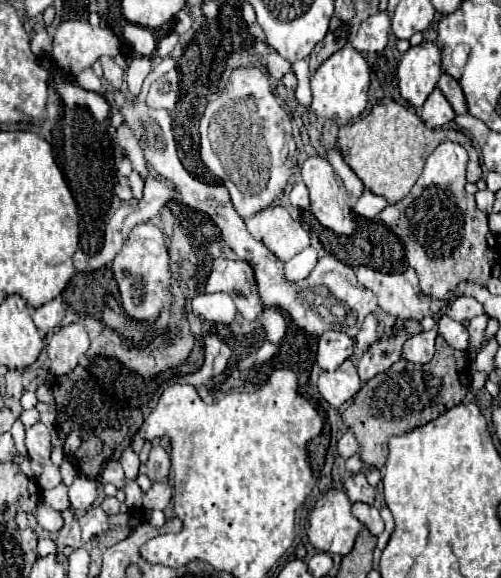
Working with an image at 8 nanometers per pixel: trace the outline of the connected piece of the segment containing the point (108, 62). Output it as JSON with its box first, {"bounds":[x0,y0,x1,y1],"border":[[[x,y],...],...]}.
{"bounds":[99,56,123,94],"border":[[[101,56],[99,62],[103,66],[103,78],[113,86],[115,94],[119,94],[119,86],[121,86],[121,80],[123,80],[123,68],[117,66],[111,56]]]}

